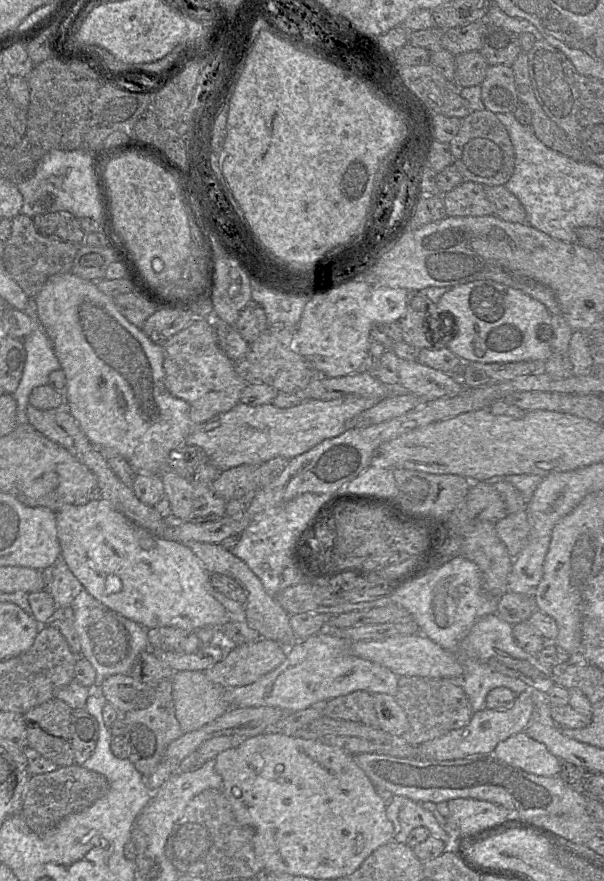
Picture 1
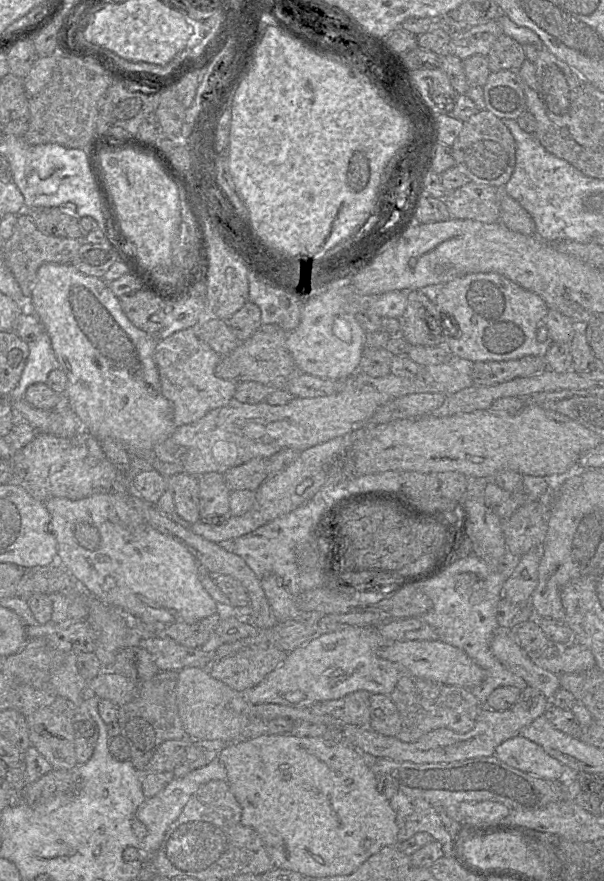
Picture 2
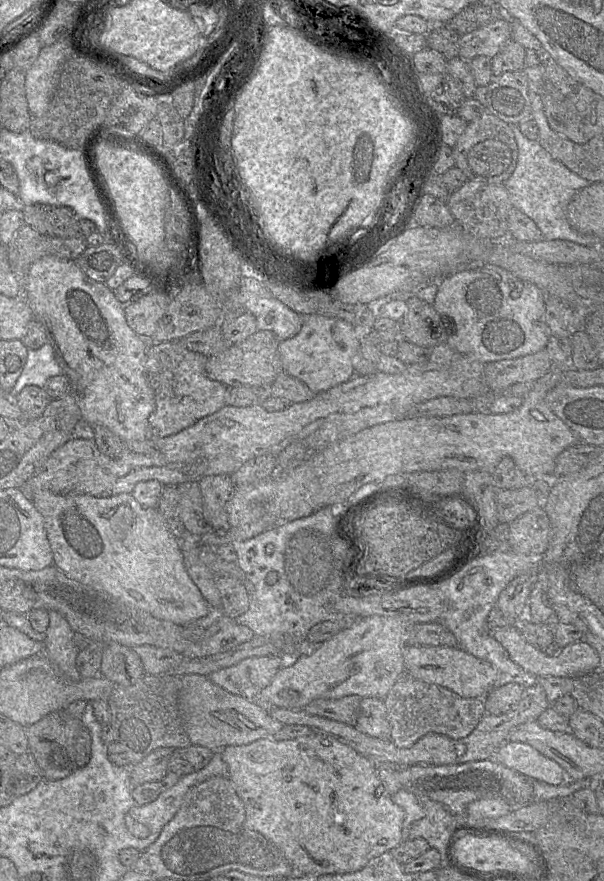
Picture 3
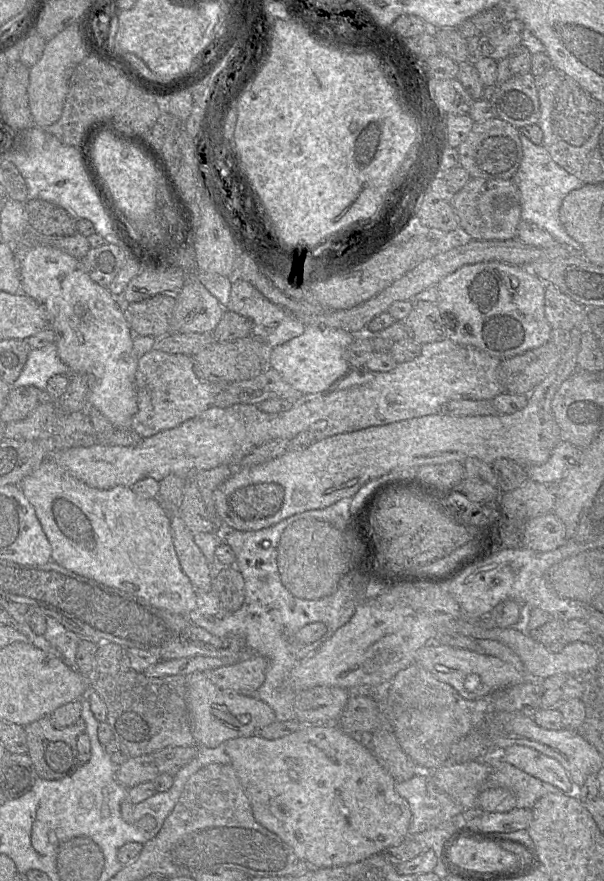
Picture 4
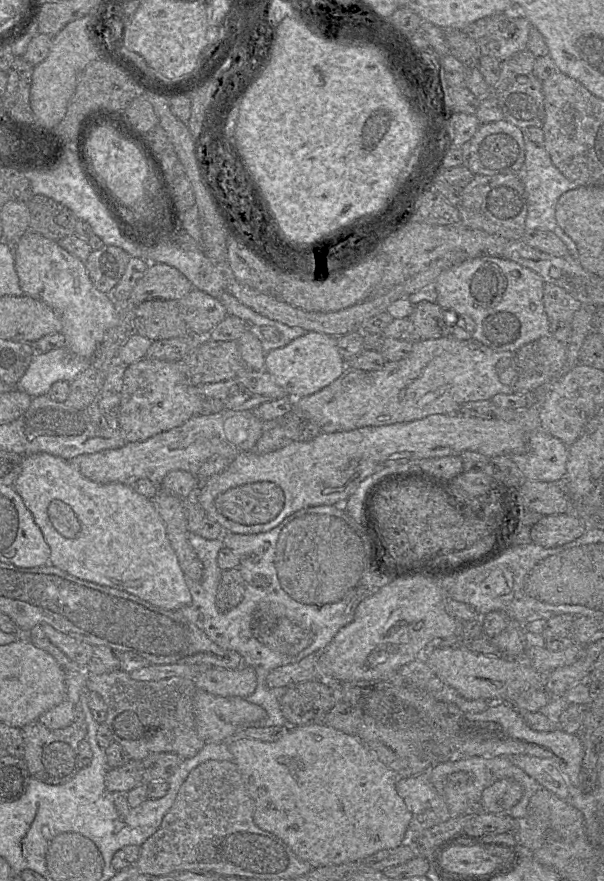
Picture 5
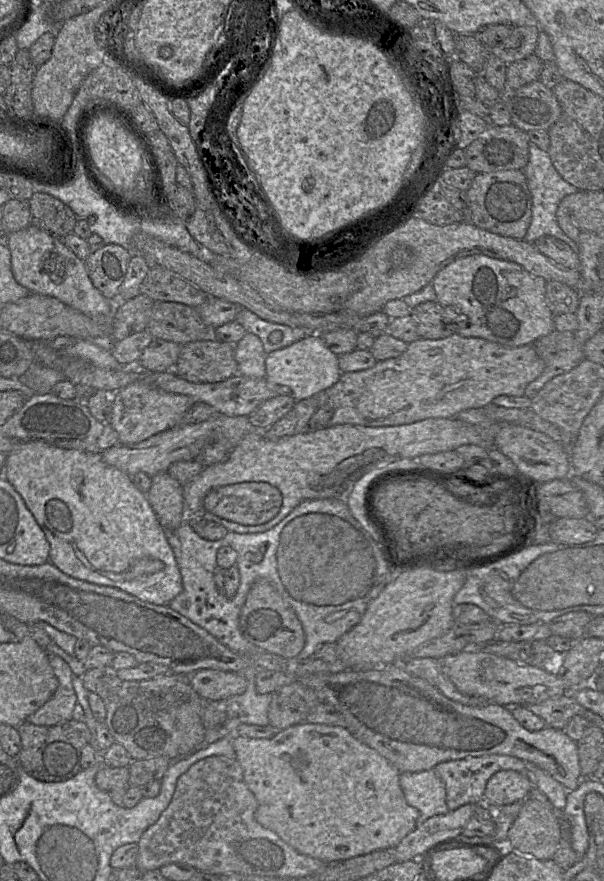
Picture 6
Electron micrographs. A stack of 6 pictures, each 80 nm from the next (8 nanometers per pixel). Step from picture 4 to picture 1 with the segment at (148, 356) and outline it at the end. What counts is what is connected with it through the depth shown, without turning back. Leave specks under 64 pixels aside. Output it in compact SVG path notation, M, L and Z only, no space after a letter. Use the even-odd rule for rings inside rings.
M211 318L196 319L162 346L166 387L174 397L189 404L189 417L194 425L227 412L239 403L240 394L248 383L238 376L234 362L218 346Z

